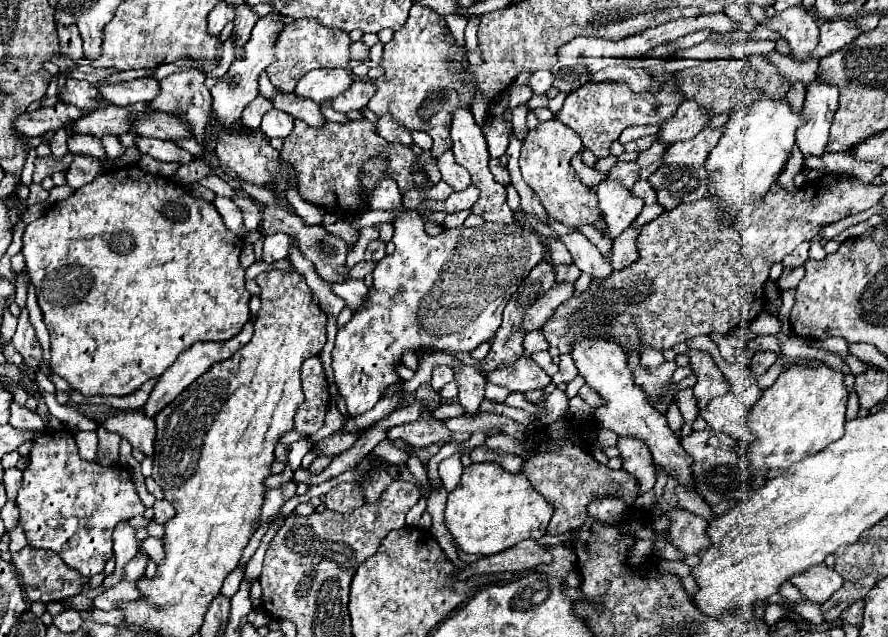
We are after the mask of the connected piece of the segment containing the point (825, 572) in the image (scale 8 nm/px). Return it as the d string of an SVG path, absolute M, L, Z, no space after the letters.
M819 564L819 566L809 568L803 574L791 576L789 582L795 584L807 600L811 600L815 604L823 604L825 600L829 600L831 594L835 594L841 588L843 578L833 568Z

